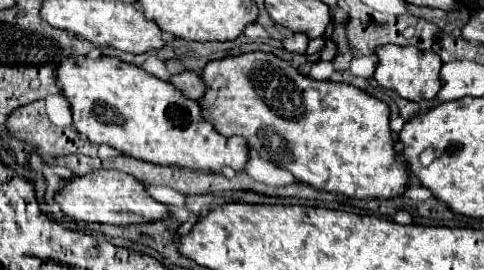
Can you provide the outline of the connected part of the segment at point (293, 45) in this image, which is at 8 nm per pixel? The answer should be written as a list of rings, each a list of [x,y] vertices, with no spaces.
[[[295,33],[295,35],[289,35],[289,37],[283,41],[283,49],[287,49],[289,53],[305,53],[307,43],[309,43],[307,35]]]

